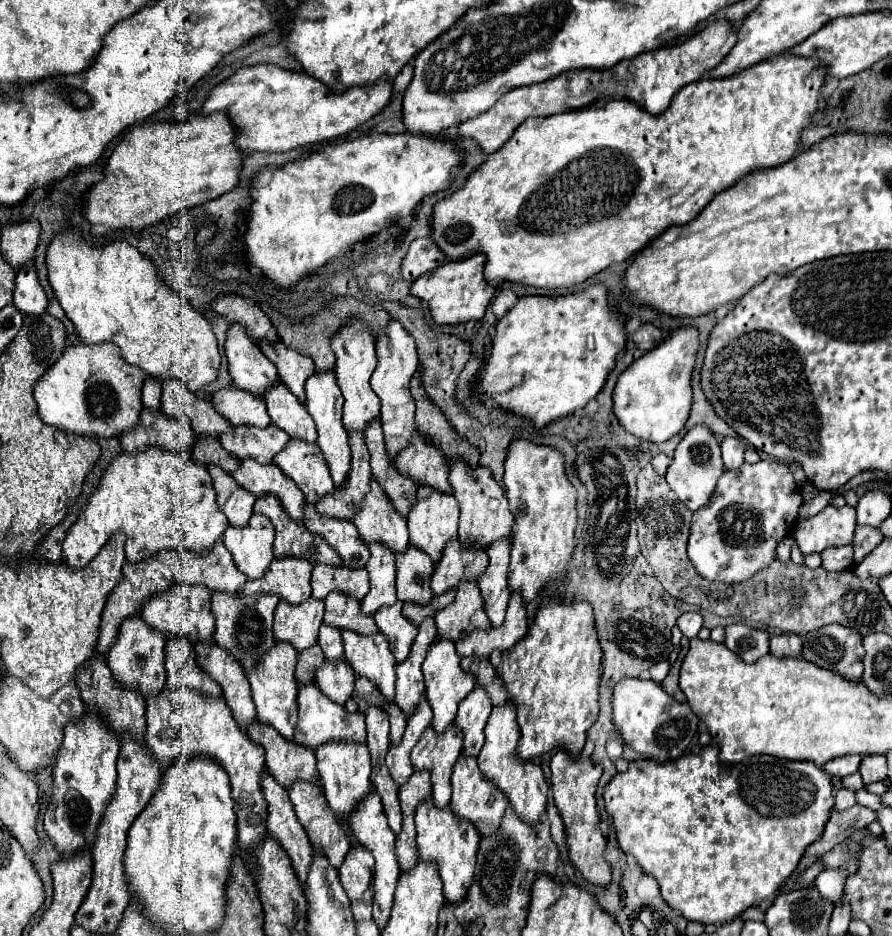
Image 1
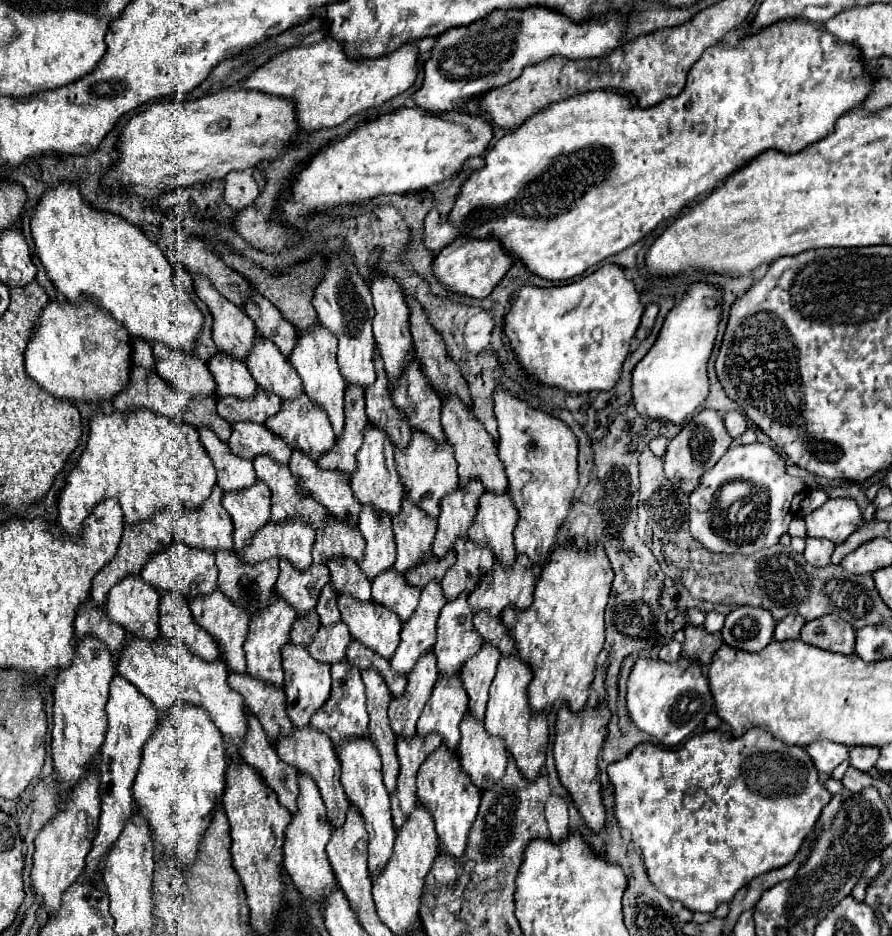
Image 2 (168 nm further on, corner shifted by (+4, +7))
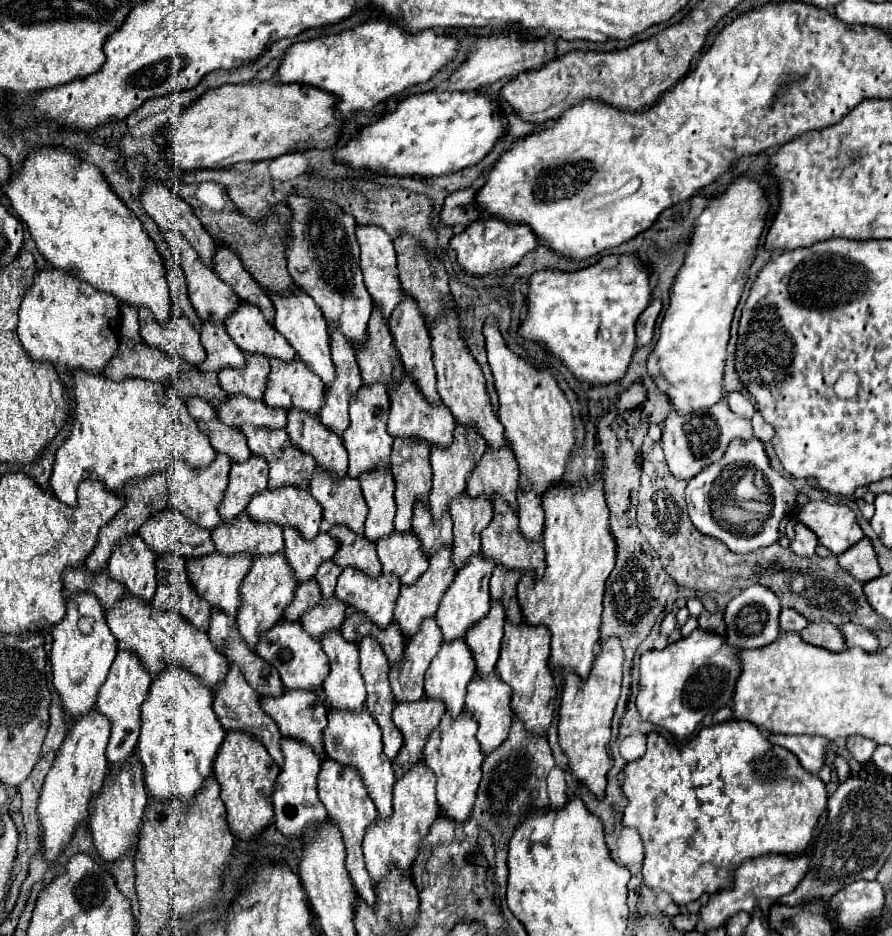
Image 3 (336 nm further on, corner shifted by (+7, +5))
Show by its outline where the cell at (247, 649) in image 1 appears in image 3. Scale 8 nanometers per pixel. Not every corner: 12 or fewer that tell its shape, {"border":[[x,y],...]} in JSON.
{"border":[[240,514],[212,542],[224,556],[258,558],[284,550],[280,526]]}

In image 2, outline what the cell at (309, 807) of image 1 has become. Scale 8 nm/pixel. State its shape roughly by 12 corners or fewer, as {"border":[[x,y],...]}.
{"border":[[293,728],[279,740],[279,758],[311,774],[341,826],[349,800],[339,784],[339,760],[321,732]]}

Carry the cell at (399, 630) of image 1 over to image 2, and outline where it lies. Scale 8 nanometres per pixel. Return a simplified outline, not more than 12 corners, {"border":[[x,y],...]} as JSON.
{"border":[[387,568],[373,580],[373,600],[405,622],[417,608],[419,588]]}

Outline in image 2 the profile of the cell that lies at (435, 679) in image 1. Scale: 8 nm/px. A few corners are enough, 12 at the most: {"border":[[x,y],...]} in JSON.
{"border":[[469,596],[447,602],[437,622],[437,666],[457,674],[483,644]]}

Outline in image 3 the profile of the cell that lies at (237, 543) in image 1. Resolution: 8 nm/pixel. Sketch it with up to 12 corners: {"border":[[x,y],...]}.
{"border":[[250,456],[230,468],[220,506],[232,524],[268,486],[268,464]]}

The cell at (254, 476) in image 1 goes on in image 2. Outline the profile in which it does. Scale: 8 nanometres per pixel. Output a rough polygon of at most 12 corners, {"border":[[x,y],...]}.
{"border":[[233,424],[227,442],[249,460],[265,452],[289,462],[291,448],[265,424]]}

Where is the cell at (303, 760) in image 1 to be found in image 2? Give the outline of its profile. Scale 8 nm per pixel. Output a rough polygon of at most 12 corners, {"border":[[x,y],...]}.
{"border":[[229,670],[229,684],[257,714],[271,742],[291,734],[287,698]]}

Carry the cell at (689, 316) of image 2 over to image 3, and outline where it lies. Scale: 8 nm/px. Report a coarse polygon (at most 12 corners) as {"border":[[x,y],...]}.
{"border":[[738,178],[696,220],[646,360],[678,414],[722,398],[768,204]]}

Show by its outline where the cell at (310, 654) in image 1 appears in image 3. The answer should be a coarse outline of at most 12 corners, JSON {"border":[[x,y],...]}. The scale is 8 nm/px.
{"border":[[316,580],[296,588],[288,622],[300,622],[310,606],[320,600]]}

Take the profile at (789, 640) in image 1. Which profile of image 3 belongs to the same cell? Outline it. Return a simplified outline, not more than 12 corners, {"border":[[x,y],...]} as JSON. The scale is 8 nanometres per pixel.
{"border":[[780,612],[782,632],[800,632],[808,620],[800,612]]}

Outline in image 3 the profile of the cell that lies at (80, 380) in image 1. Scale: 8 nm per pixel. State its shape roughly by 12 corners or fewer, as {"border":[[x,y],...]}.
{"border":[[36,272],[18,336],[34,362],[102,374],[120,304]]}

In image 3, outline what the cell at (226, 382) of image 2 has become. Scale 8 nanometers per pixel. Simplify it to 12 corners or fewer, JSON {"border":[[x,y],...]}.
{"border":[[204,322],[200,340],[206,360],[200,372],[242,370],[246,356],[236,350],[224,326]]}

